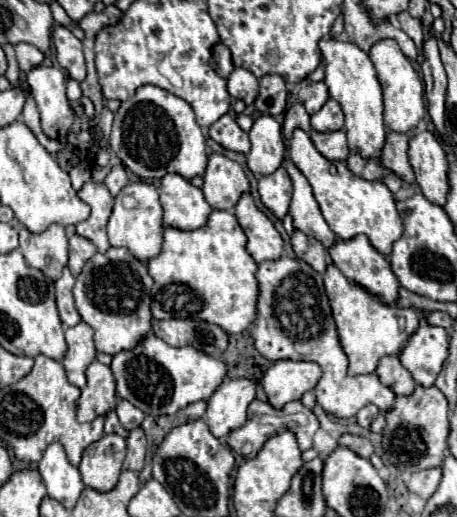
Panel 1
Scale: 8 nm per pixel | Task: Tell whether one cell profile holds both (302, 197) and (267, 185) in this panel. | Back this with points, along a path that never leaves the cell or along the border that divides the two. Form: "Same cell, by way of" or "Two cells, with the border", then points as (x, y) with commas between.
Two cells, with the border (283, 165), (285, 166), (285, 169), (288, 171), (288, 174), (290, 175), (293, 184), (293, 194), (289, 213)

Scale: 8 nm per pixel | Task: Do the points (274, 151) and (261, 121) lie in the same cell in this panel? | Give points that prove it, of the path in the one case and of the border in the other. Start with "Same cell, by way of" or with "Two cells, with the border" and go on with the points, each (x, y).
Same cell, by way of (277, 150)

